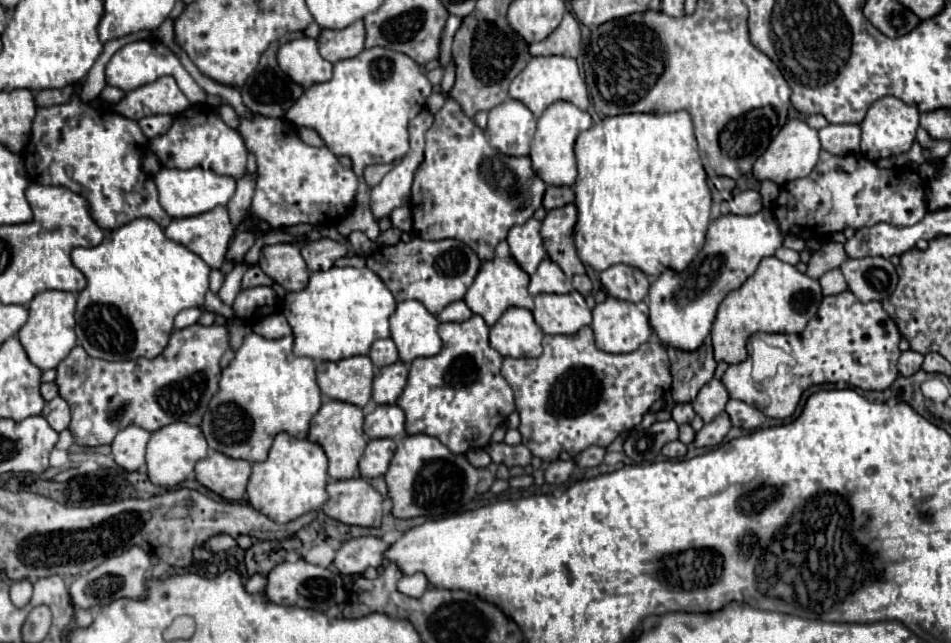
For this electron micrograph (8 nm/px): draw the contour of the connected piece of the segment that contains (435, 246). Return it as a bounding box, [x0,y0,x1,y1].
[367,237,479,315]

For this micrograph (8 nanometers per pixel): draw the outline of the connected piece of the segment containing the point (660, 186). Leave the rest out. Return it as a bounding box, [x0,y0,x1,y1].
[575,111,711,277]

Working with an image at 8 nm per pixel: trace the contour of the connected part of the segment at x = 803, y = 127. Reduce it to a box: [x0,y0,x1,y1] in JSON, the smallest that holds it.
[753,119,821,185]

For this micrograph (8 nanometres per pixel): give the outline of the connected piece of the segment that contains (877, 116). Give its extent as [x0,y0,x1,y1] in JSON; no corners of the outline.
[861,97,919,159]

